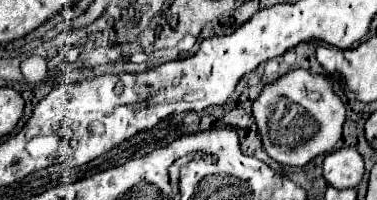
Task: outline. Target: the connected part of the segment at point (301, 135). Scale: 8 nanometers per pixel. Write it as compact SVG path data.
M295 69L263 87L261 95L253 103L253 117L265 153L281 165L303 167L317 155L329 153L341 139L345 105L331 91L327 77Z

